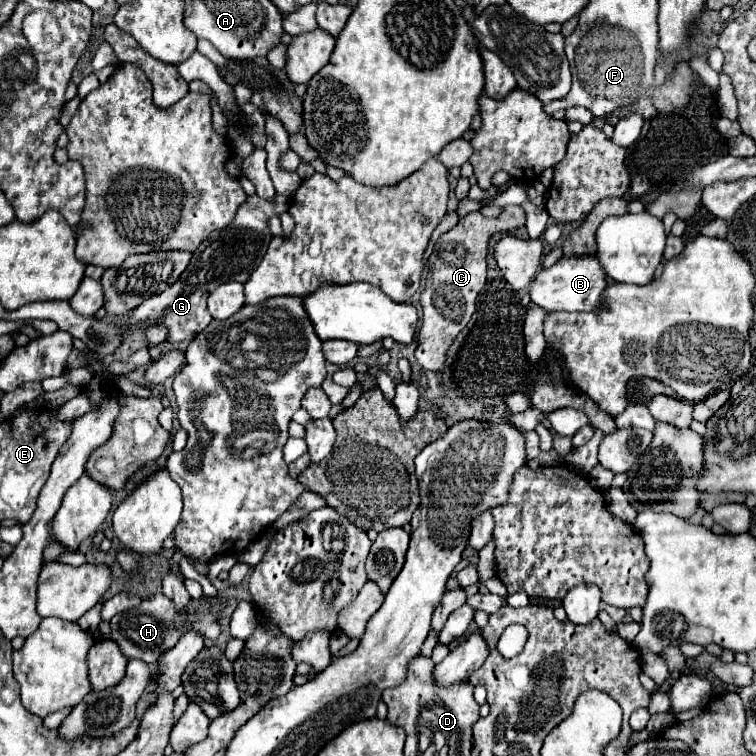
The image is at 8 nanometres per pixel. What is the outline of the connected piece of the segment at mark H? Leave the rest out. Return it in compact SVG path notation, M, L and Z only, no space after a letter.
M155 594L147 600L143 600L139 606L127 610L127 612L119 612L111 618L111 636L117 642L117 646L121 648L121 652L131 660L131 658L139 658L143 662L147 662L151 668L157 664L157 658L173 648L179 638L193 630L207 640L217 640L221 634L221 626L217 616L221 614L221 610L225 608L225 600L219 596L209 598L209 596L201 596L195 600L195 606L191 606L191 610L185 610L179 614L179 610L175 608L175 604L165 596L165 594Z

